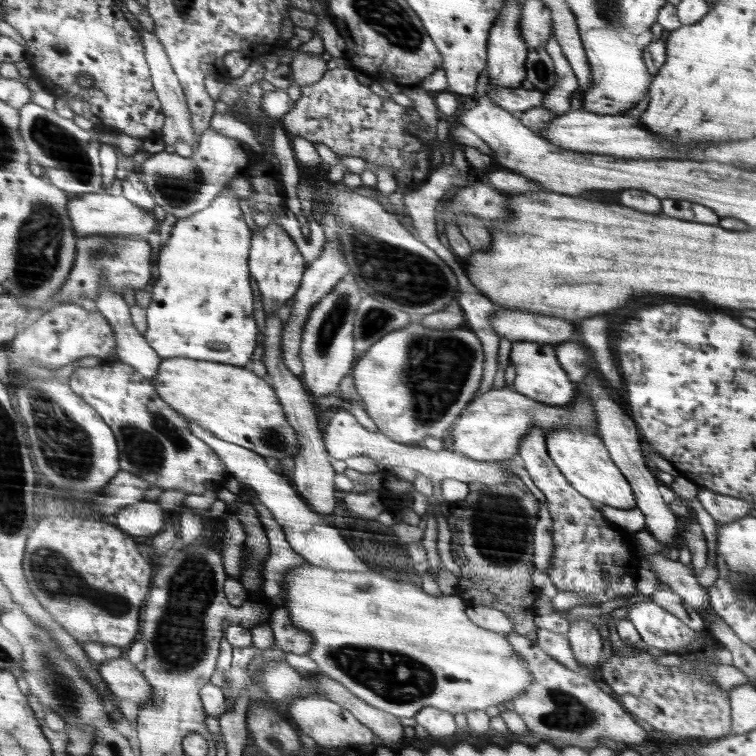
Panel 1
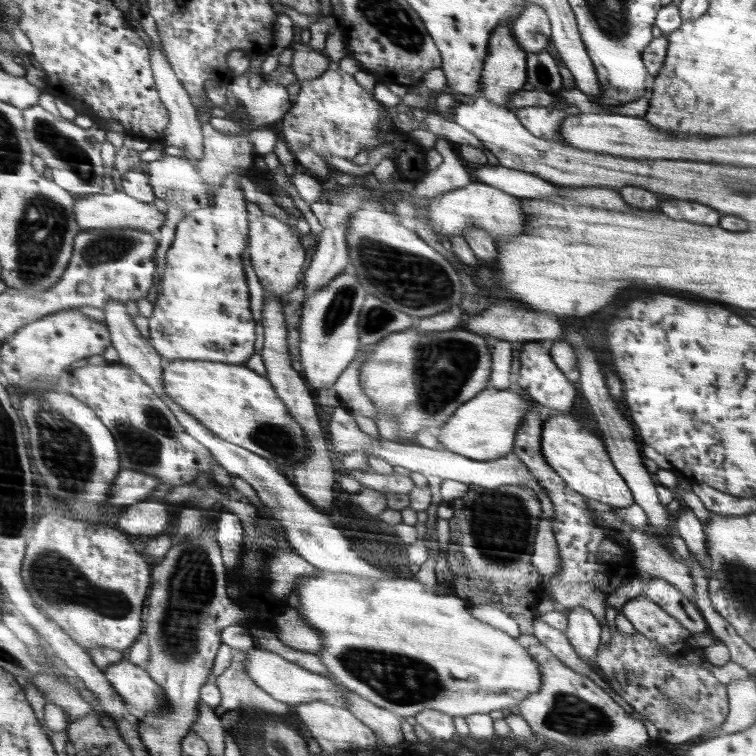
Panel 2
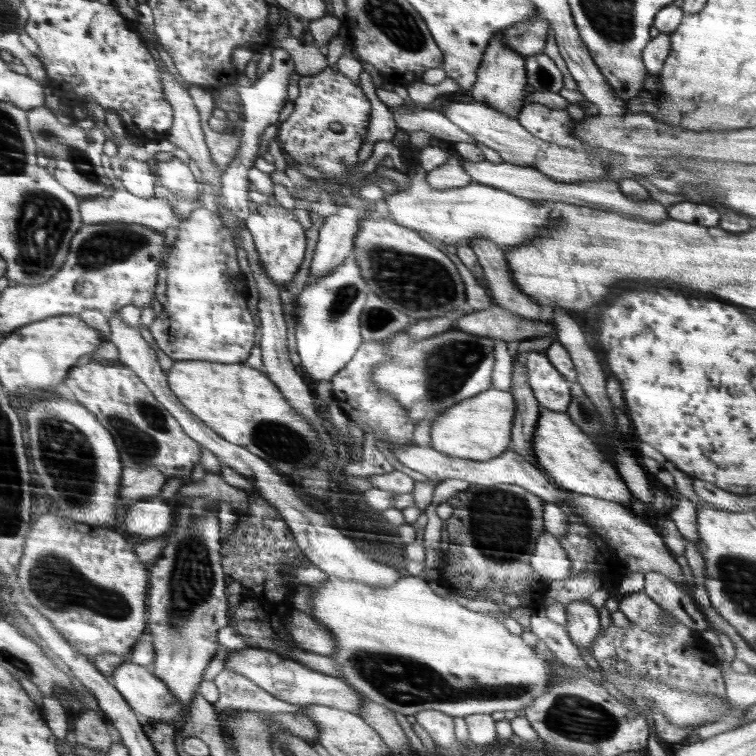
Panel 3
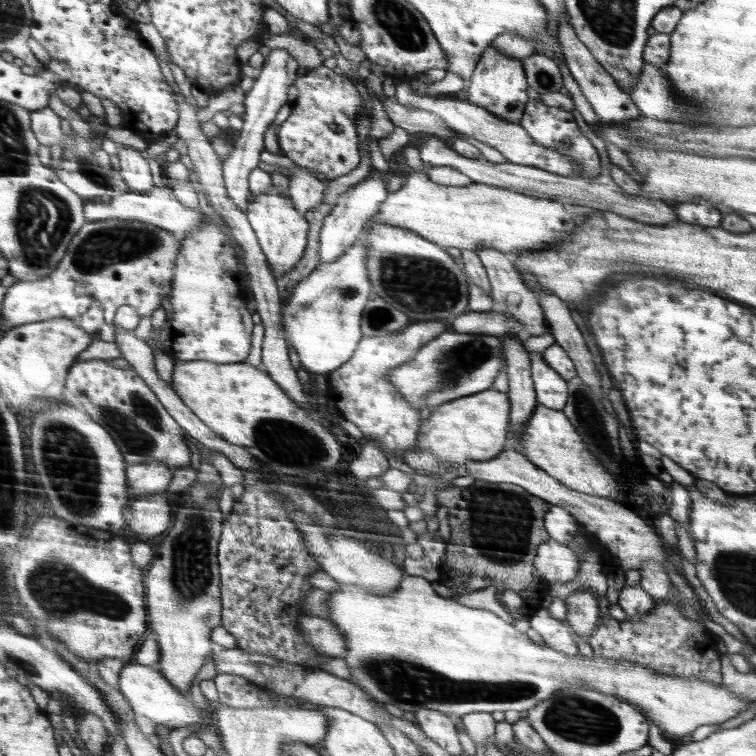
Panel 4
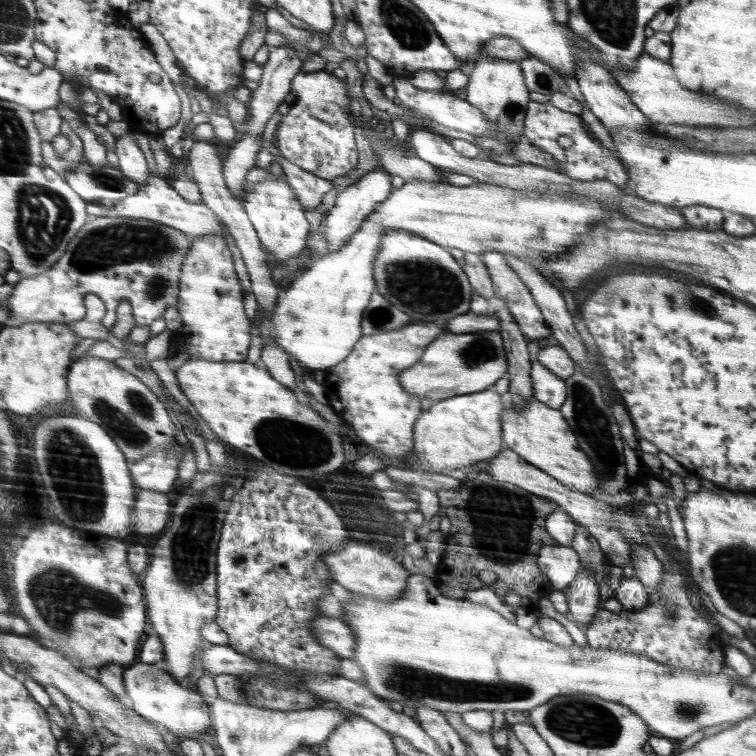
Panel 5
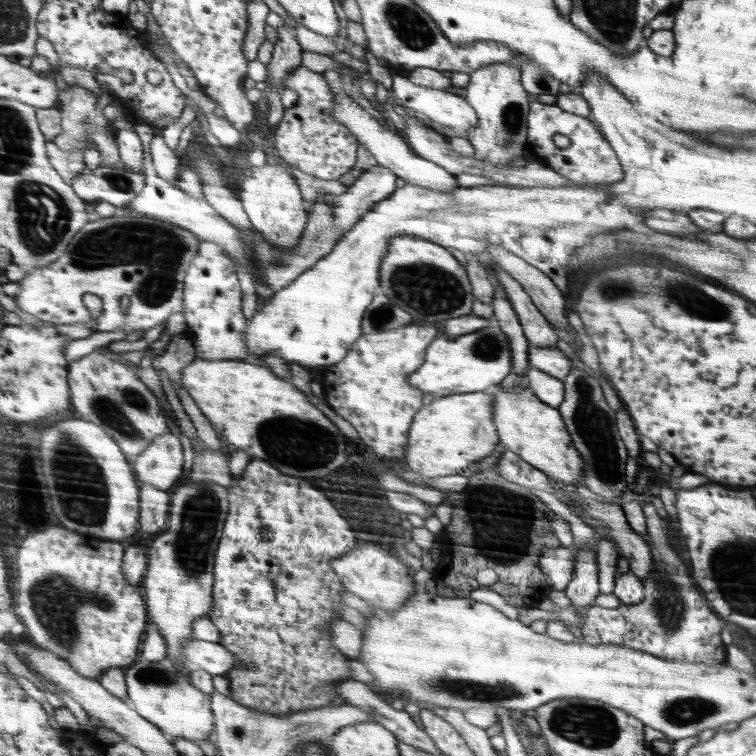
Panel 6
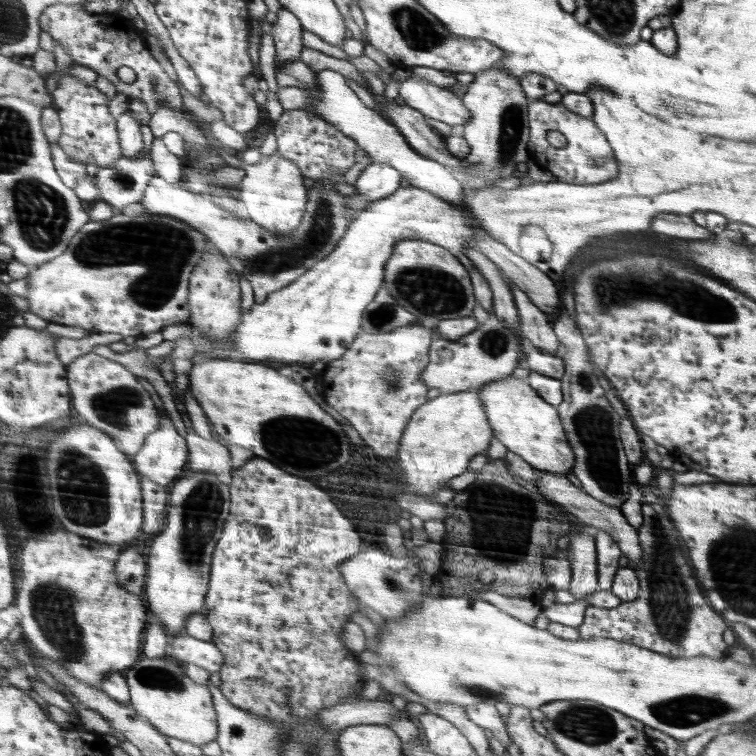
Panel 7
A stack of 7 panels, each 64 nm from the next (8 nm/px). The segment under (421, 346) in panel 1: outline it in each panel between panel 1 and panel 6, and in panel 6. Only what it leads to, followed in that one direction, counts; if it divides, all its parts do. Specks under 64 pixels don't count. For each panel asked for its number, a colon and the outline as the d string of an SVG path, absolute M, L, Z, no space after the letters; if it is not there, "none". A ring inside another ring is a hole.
2: M409 328L381 340L373 358L363 366L363 388L379 408L395 412L401 426L383 414L377 422L379 436L415 442L413 436L421 428L435 432L447 424L463 404L487 390L491 382L491 350L491 342L485 336L467 328L433 334L419 334Z
3: M451 330L421 342L411 342L407 334L397 334L389 338L389 342L393 360L377 368L375 382L389 390L403 406L407 406L411 418L417 422L423 418L433 422L447 412L447 408L491 390L495 340L489 336Z
4: M449 330L443 336L437 336L437 340L431 344L425 344L419 350L419 356L415 356L415 362L395 368L391 372L391 382L407 396L415 408L431 406L431 410L435 410L437 406L443 406L451 400L491 390L495 376L503 368L501 354L503 348L499 336L459 334Z
5: M479 330L475 334L449 334L443 332L435 344L431 344L419 362L419 366L409 368L401 376L401 384L421 398L427 396L433 404L475 392L485 392L493 388L499 378L507 372L507 350L503 348L501 334L497 330Z
6: M491 316L489 326L483 330L459 338L441 336L435 340L435 344L431 344L427 350L427 364L423 364L423 368L411 376L411 384L435 394L437 398L463 392L489 392L495 384L501 384L511 374L513 358L511 340L499 328L495 316Z

